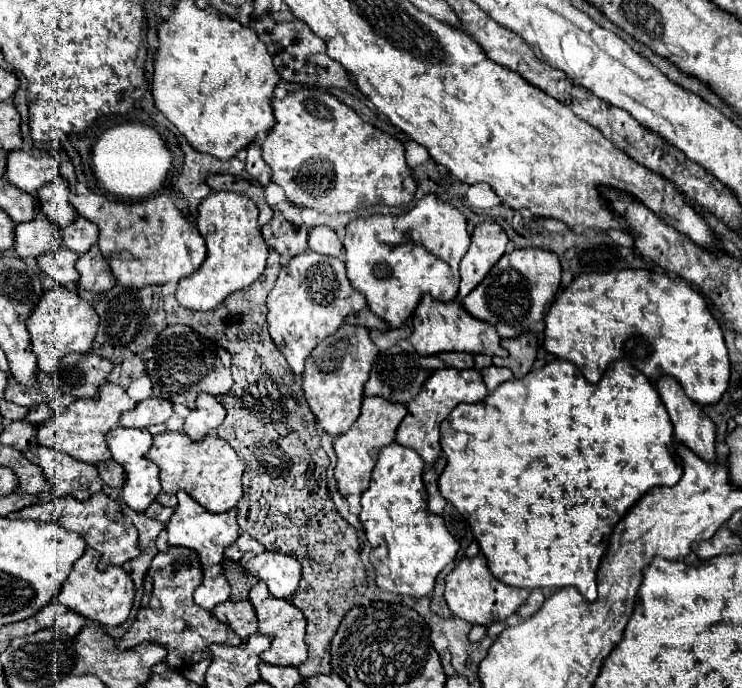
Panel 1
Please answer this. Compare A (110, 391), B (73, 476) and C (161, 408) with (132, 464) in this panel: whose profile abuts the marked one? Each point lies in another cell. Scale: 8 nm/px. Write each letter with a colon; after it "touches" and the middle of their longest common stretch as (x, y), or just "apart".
A: touches (106, 441)
B: apart
C: touches (133, 427)

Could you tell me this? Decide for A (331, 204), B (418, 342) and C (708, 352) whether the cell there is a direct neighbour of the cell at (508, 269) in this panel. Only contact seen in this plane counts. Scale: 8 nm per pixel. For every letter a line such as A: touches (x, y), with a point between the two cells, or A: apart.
A: apart
B: touches (479, 318)
C: touches (549, 306)

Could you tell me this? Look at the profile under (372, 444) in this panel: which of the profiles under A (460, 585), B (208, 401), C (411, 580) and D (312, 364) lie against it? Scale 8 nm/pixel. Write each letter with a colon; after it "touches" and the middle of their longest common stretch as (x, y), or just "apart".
A: apart
B: apart
C: touches (374, 464)
D: touches (355, 420)

